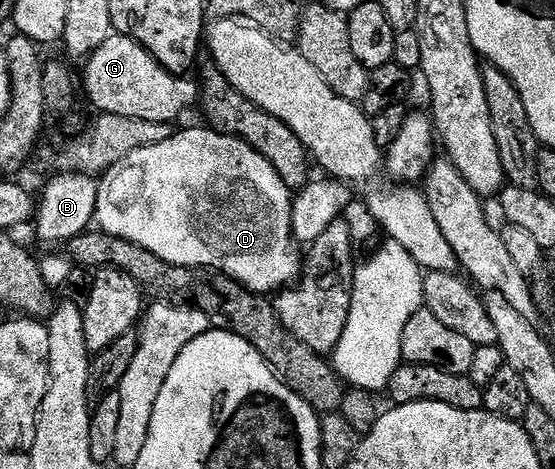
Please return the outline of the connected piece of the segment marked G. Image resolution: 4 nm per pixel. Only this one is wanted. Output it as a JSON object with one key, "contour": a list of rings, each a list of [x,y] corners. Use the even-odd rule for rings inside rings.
{"contour":[[[111,33],[85,60],[82,87],[95,112],[116,117],[136,117],[136,121],[173,124],[200,99],[200,87],[186,75],[174,75],[164,69],[132,37]]]}

